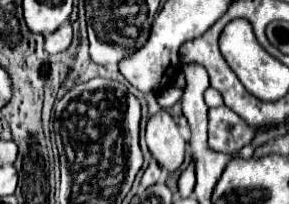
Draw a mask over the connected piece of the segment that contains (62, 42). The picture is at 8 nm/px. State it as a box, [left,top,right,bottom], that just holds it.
[45,21,73,55]

